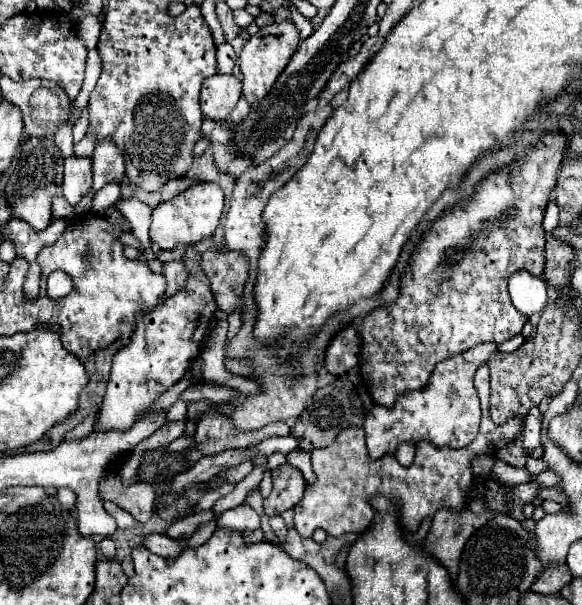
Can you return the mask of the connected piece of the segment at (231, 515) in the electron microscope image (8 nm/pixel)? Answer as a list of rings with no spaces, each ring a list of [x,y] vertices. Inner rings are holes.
[[[242,504],[238,508],[232,508],[220,514],[216,520],[216,528],[230,528],[236,532],[256,530],[260,528],[260,516],[248,504]]]

